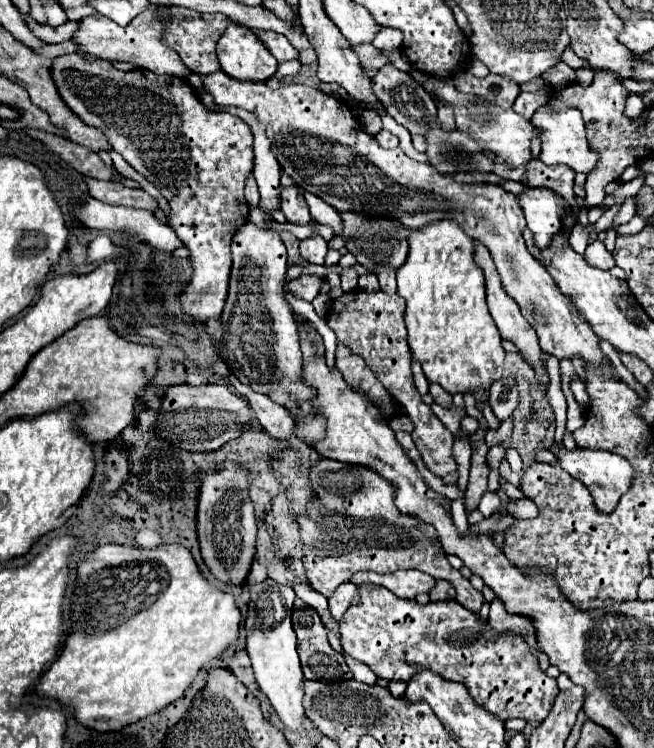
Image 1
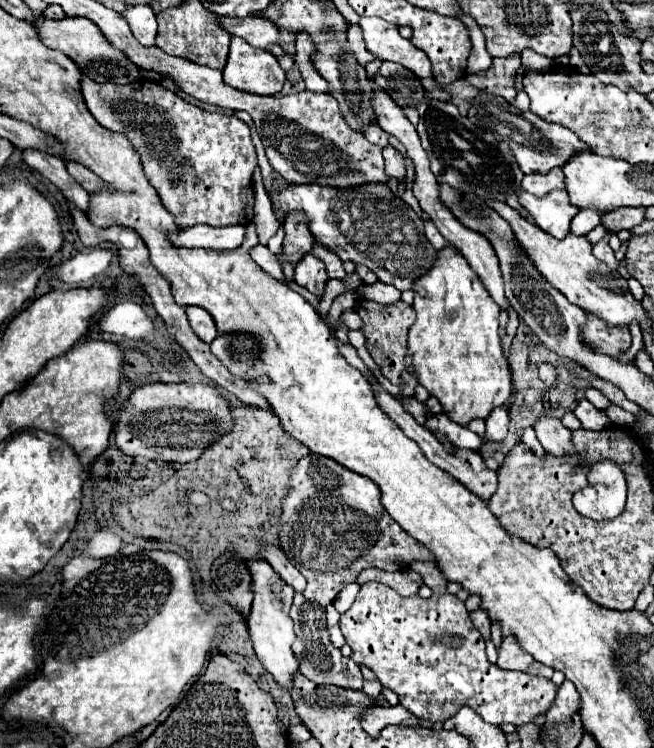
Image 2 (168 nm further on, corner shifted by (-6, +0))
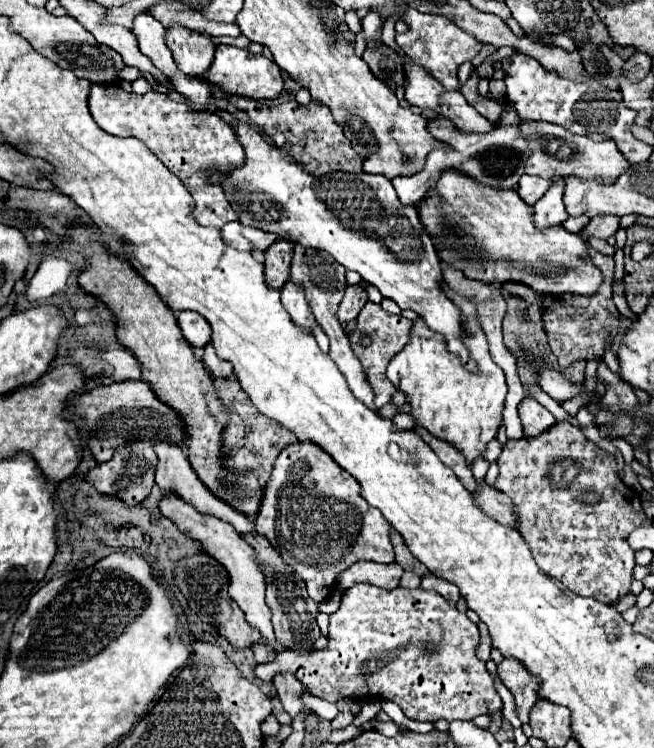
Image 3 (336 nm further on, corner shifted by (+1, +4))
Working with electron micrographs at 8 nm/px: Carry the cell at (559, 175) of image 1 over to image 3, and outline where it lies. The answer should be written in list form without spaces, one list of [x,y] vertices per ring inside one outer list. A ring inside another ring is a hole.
[[[521,175],[517,193],[521,195],[521,199],[527,205],[533,205],[537,199],[541,199],[545,195],[545,191],[549,189],[551,183],[553,183],[553,179],[543,179],[543,177],[533,177],[533,175]]]

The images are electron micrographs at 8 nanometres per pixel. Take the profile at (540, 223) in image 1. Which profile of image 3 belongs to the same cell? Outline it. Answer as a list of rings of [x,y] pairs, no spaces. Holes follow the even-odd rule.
[[[563,179],[553,181],[549,191],[531,207],[535,227],[539,227],[539,229],[555,227],[555,225],[561,225],[569,217],[569,213],[565,211],[565,205],[563,205],[563,187],[565,187]]]

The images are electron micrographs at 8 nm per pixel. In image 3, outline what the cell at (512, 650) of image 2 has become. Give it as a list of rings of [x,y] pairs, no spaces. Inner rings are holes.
[[[505,657],[497,665],[497,673],[503,681],[503,685],[513,693],[515,705],[517,705],[517,715],[523,723],[529,721],[529,713],[533,705],[539,699],[539,677],[531,675],[523,663],[517,663],[515,657]]]

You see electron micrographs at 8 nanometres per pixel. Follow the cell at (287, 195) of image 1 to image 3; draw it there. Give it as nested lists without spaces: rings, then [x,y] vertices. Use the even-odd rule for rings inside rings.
[[[281,237],[265,251],[265,277],[269,287],[281,289],[281,285],[289,279],[293,247],[295,247],[293,241]]]

